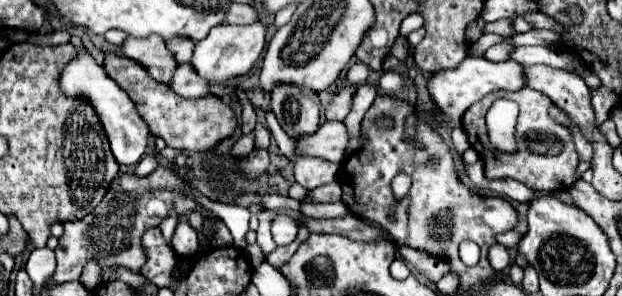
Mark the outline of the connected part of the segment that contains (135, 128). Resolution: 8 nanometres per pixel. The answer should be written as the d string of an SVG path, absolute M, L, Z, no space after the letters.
M72 36L70 42L80 50L80 54L70 64L66 64L66 68L60 76L60 86L64 88L64 92L68 92L68 96L84 96L90 100L90 104L94 104L96 114L100 116L100 120L104 124L104 130L110 140L110 148L112 148L116 162L120 166L138 164L146 150L146 142L150 136L148 128L144 128L144 120L140 120L136 106L132 106L132 100L128 100L128 94L124 90L120 90L120 86L114 80L110 80L106 70L94 62L90 52L84 48L82 40L78 36Z

